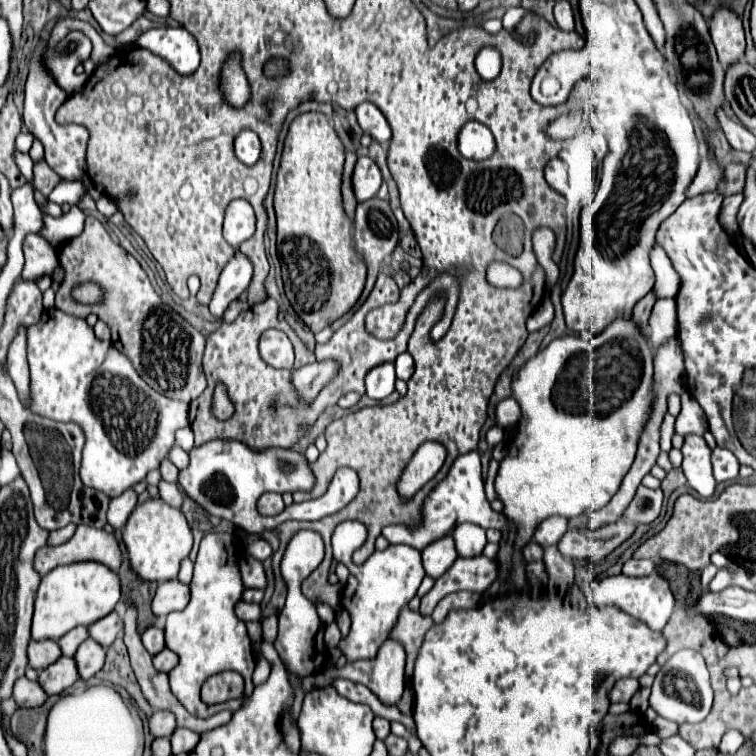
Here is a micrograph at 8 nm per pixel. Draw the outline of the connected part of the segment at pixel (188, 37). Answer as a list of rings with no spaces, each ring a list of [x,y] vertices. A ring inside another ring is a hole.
[[[152,28],[136,44],[168,60],[180,74],[192,74],[200,62],[198,42],[186,28]]]

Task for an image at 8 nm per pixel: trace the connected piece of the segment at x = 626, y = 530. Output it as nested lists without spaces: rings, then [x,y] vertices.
[[[610,522],[598,530],[588,528],[570,528],[558,542],[558,550],[564,558],[576,560],[590,560],[600,562],[606,558],[614,548],[618,548],[624,540],[628,540],[636,530],[632,522]]]

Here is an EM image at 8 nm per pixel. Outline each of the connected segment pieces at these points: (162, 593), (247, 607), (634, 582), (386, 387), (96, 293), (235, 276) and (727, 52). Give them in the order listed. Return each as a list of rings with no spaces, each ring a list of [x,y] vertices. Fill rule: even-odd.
[[[180,580],[160,582],[156,596],[152,600],[152,612],[156,616],[168,616],[174,610],[184,610],[190,602],[190,586]]]
[[[238,602],[236,604],[236,614],[240,620],[250,622],[250,620],[260,620],[262,618],[262,606],[260,604],[248,604],[248,602]]]
[[[654,572],[650,576],[642,576],[642,578],[632,578],[632,576],[624,576],[624,574],[608,576],[594,588],[592,602],[598,606],[616,604],[624,612],[646,622],[652,630],[662,630],[674,610],[674,596],[670,592],[670,586],[658,572]]]
[[[392,362],[374,366],[366,374],[366,394],[374,400],[382,400],[394,392],[394,380],[396,380],[396,372]]]
[[[82,284],[74,290],[74,298],[80,302],[98,302],[100,300],[100,288],[96,284]]]
[[[236,250],[234,258],[222,270],[220,280],[218,280],[218,288],[216,288],[214,298],[209,304],[209,310],[214,318],[222,318],[228,304],[248,290],[252,276],[254,276],[254,268],[252,268],[250,258]]]
[[[718,6],[710,20],[710,34],[720,58],[720,64],[726,68],[744,56],[744,28],[740,16],[726,8]]]

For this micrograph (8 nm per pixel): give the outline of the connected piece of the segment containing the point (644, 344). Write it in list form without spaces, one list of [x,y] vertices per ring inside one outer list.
[[[632,316],[630,318],[616,318],[602,334],[596,334],[590,340],[582,340],[580,336],[562,336],[562,338],[552,340],[544,350],[540,350],[534,358],[530,358],[520,368],[518,376],[512,382],[512,390],[514,390],[514,398],[518,400],[518,404],[522,408],[522,426],[506,442],[508,456],[500,462],[500,470],[496,476],[496,492],[498,492],[498,498],[504,502],[504,514],[516,524],[516,532],[514,532],[512,540],[514,540],[514,546],[520,548],[532,538],[536,526],[542,520],[556,516],[556,514],[564,516],[564,518],[576,518],[586,510],[600,510],[616,494],[624,474],[630,470],[630,466],[636,458],[640,436],[642,436],[644,426],[648,424],[648,418],[650,418],[652,408],[654,408],[654,348],[650,346],[650,340],[642,334],[640,326],[634,322]]]

